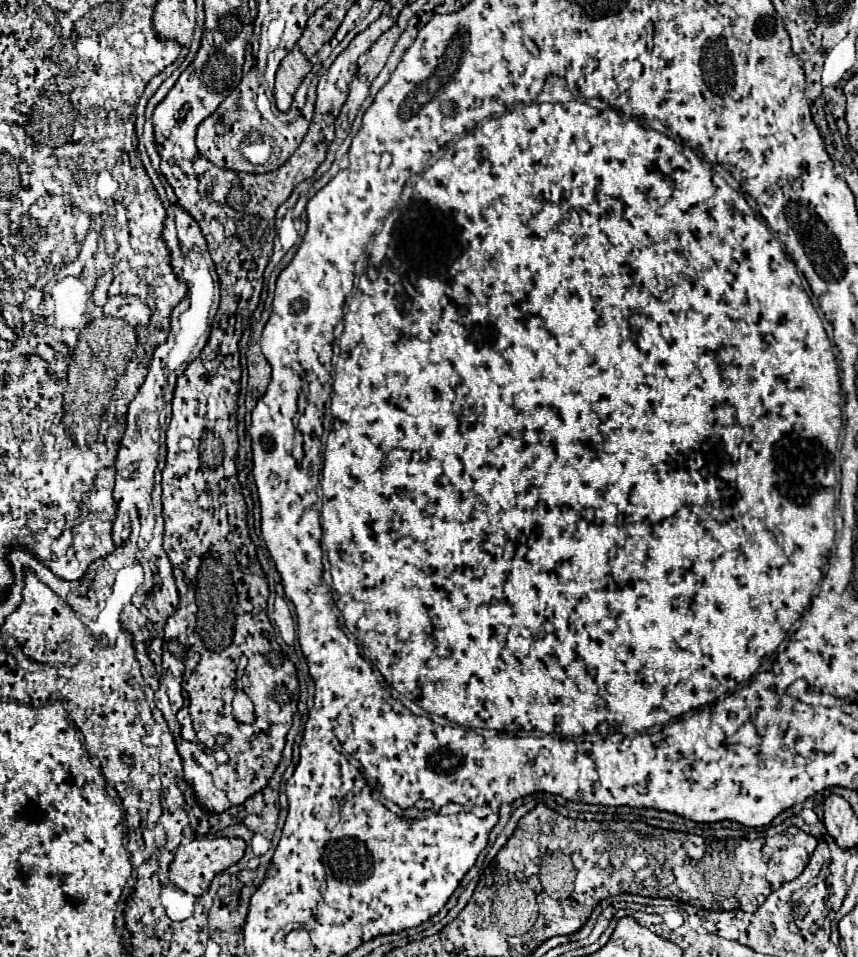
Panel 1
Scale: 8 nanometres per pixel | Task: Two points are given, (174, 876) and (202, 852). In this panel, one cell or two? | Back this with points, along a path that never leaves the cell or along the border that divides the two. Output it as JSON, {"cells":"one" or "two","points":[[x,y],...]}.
{"cells":"one","points":[[184,870]]}

